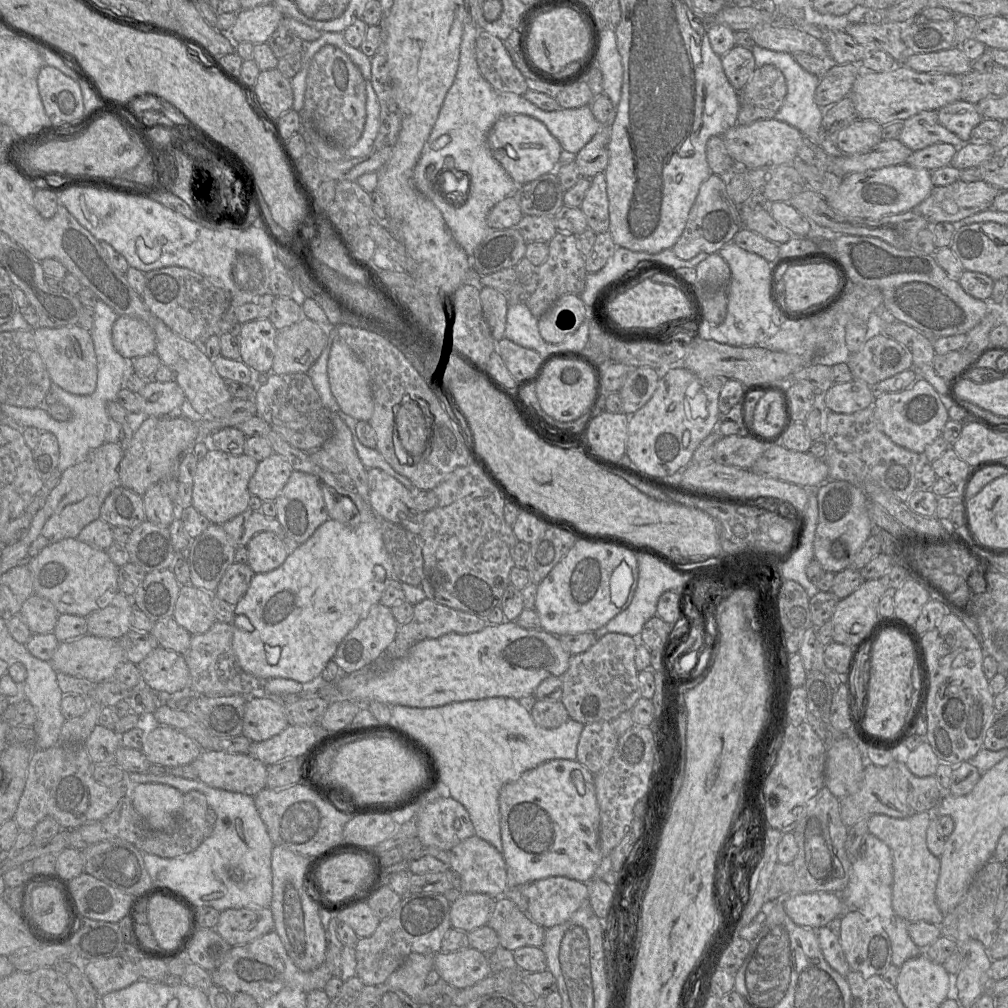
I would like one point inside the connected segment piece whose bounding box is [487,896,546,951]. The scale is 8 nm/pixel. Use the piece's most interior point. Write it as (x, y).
(515, 929)

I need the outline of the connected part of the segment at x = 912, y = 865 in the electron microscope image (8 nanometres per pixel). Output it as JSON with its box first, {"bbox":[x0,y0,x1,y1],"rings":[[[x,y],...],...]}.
{"bbox":[868,812,945,925],"rings":[[[932,812],[915,813],[907,818],[893,818],[884,814],[874,814],[868,820],[868,832],[883,841],[891,850],[893,859],[892,908],[906,922],[925,921],[941,925],[945,915],[936,901],[936,886],[940,874],[940,857],[928,849],[926,832]]]}

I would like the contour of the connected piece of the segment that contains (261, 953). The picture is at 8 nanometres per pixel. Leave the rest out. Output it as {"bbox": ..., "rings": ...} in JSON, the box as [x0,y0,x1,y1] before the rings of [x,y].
{"bbox":[211,930,333,1006],"rings":[[[274,930],[246,944],[231,947],[222,964],[211,972],[211,976],[214,985],[223,987],[233,995],[238,992],[247,993],[260,1006],[284,988],[299,989],[308,993],[312,990],[323,989],[326,983],[333,977],[325,962],[313,971],[300,970],[288,956],[279,935]]]}

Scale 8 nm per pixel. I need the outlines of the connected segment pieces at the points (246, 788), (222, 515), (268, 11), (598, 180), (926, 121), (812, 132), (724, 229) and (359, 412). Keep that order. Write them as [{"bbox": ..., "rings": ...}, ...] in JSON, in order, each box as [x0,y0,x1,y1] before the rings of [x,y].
[{"bbox":[191,750,268,797],"rings":[[[203,750],[191,764],[197,771],[198,780],[212,788],[243,793],[252,797],[266,788],[268,767],[249,754],[231,754],[223,751]]]},{"bbox":[192,449,258,525],"rings":[[[210,449],[199,460],[193,479],[192,506],[211,523],[223,525],[249,509],[251,494],[248,483],[254,475],[258,461],[247,455],[232,455]]]},{"bbox":[228,4,284,45],"rings":[[[274,4],[241,9],[228,36],[237,44],[250,42],[253,45],[266,43],[280,26],[284,15]]]},{"bbox":[580,173,609,234],"rings":[[[599,173],[590,180],[590,188],[580,208],[586,217],[588,229],[596,234],[609,232],[609,201],[605,173]]]},{"bbox":[898,111,969,151],"rings":[[[922,111],[904,120],[898,140],[912,151],[937,143],[951,144],[959,151],[969,143],[939,123],[938,111]]]},{"bbox":[751,45,843,157],"rings":[[[754,45],[751,48],[751,51],[755,59],[756,67],[771,64],[777,67],[785,76],[787,94],[781,108],[777,111],[774,118],[798,129],[804,136],[809,137],[813,143],[820,145],[830,157],[843,155],[843,153],[837,148],[835,142],[829,140],[821,142],[819,139],[819,131],[822,126],[823,109],[815,103],[814,95],[821,78],[818,78],[803,69],[794,59],[793,55],[787,52],[777,52],[757,45]]]},{"bbox":[674,174,743,261],"rings":[[[711,174],[701,185],[696,200],[690,210],[685,229],[674,245],[676,256],[689,261],[700,253],[715,254],[727,243],[733,242],[736,234],[743,228],[741,207],[729,196],[726,178]]]},{"bbox":[327,337,374,421],"rings":[[[335,337],[330,350],[327,373],[341,410],[358,421],[369,421],[374,402],[368,369],[339,337]]]}]

